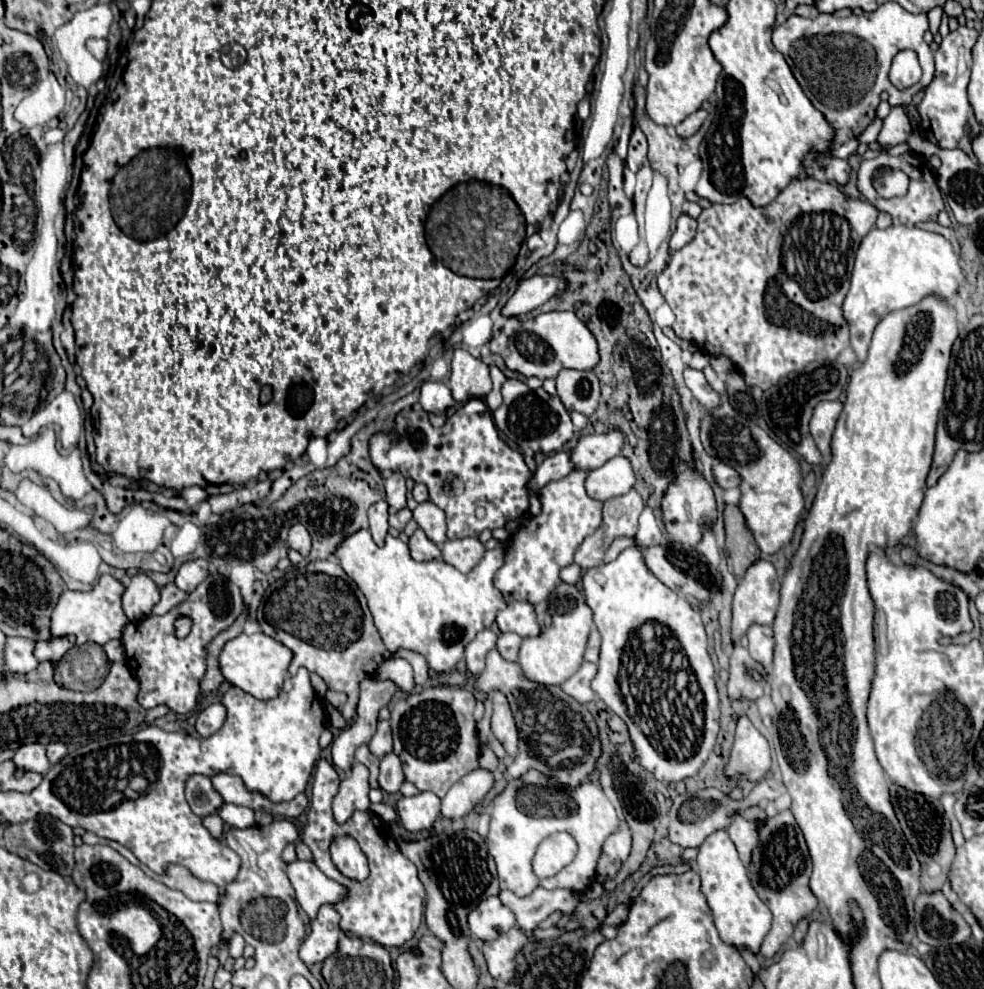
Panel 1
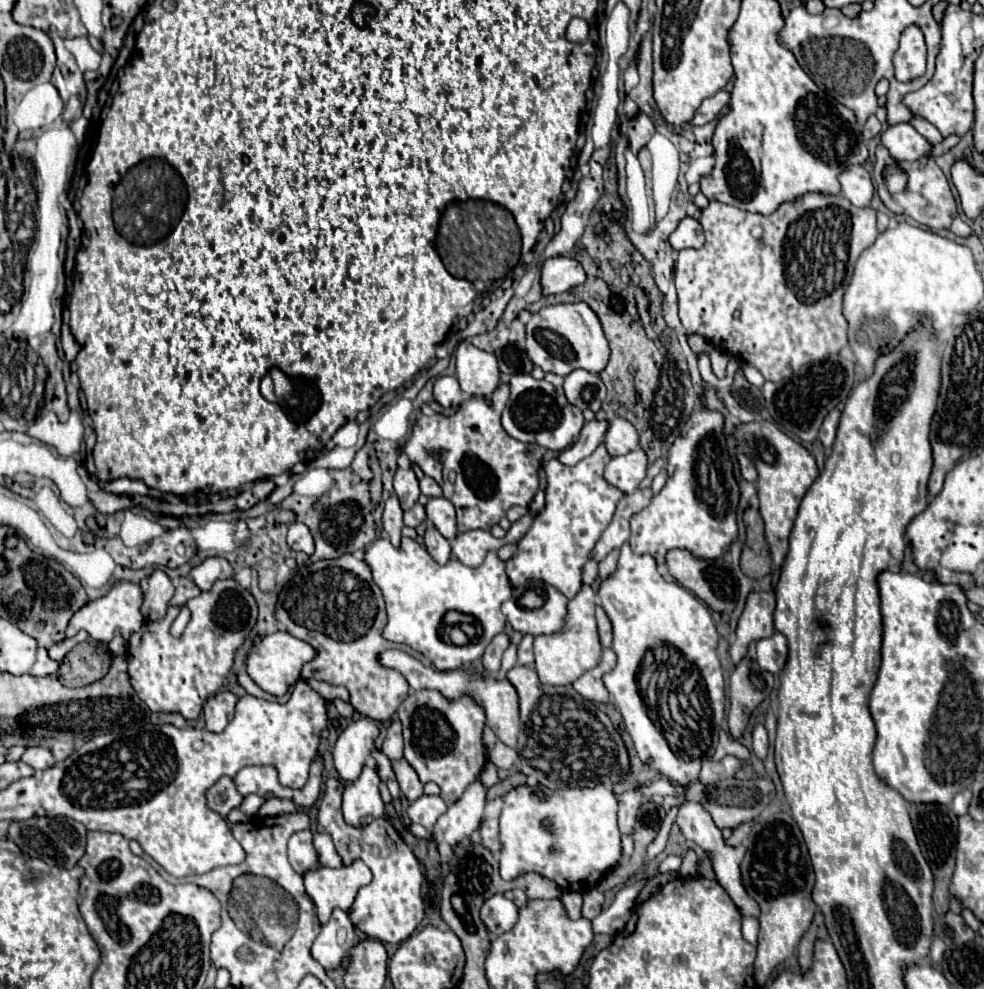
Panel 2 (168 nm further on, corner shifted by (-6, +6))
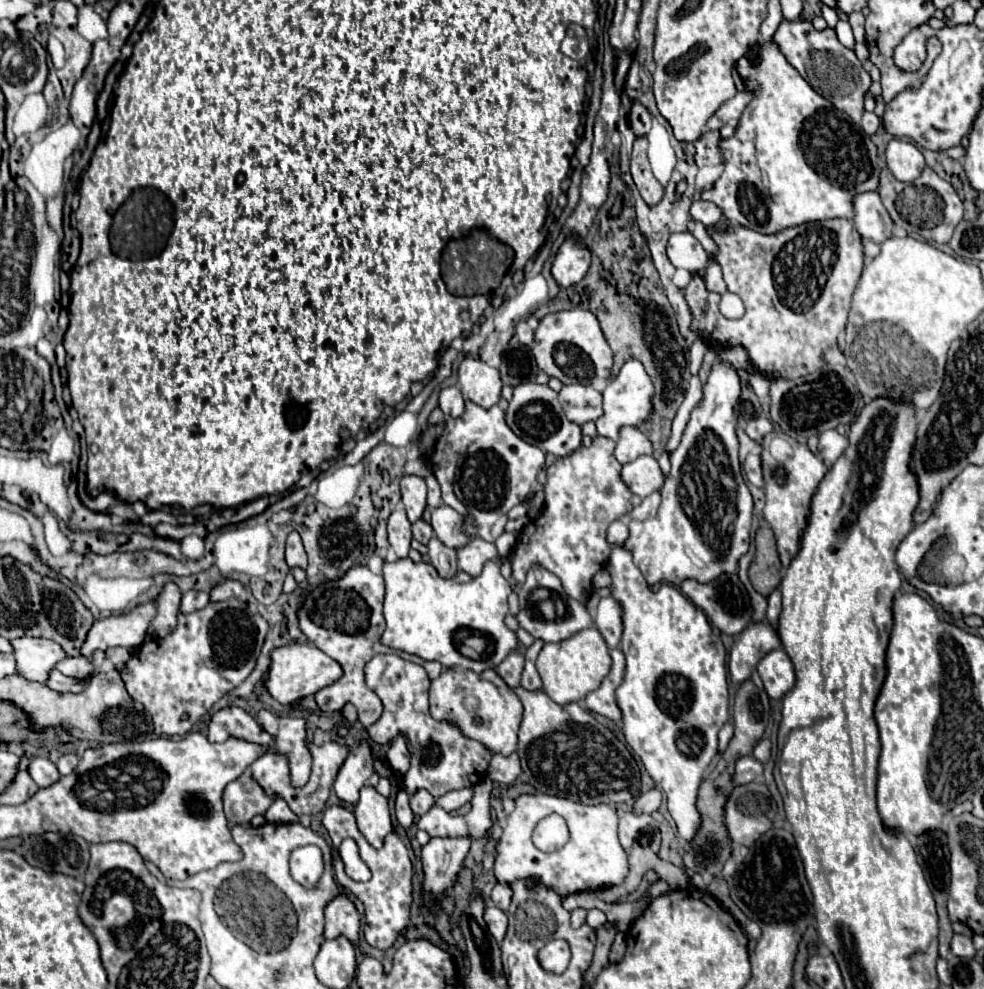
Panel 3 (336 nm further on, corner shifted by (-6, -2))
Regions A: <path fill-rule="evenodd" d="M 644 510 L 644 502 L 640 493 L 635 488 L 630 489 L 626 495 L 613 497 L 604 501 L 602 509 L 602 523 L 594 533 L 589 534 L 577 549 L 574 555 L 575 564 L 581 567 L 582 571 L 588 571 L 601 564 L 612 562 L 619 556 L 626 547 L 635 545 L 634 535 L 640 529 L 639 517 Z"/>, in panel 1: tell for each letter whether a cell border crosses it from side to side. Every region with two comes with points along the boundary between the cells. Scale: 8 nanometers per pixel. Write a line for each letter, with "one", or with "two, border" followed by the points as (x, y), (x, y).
A: two, border (633, 538), (618, 537), (604, 552), (603, 563)

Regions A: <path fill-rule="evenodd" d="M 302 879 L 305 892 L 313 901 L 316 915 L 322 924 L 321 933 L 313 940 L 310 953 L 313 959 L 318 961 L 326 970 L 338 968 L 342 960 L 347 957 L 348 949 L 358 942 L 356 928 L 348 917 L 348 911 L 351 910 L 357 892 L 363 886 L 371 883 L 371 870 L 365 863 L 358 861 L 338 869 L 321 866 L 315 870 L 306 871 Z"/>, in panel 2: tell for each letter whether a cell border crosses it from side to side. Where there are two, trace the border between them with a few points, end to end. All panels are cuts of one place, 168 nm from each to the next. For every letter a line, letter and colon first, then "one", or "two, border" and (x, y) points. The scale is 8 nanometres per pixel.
A: two, border (347, 912), (342, 908), (336, 907), (330, 913), (327, 922), (322, 924)

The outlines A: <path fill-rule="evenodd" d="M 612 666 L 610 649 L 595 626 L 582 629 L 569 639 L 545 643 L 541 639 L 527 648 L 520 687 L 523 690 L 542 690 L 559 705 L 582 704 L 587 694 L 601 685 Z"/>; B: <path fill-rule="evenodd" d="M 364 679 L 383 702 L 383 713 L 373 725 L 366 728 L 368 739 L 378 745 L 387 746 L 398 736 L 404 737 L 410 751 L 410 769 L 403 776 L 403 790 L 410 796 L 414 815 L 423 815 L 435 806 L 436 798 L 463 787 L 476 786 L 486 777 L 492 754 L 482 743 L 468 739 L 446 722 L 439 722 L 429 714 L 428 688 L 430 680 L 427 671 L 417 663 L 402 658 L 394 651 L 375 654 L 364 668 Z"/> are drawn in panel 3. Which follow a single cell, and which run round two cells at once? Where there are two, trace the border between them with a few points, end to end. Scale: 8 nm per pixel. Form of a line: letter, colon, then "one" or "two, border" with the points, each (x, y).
A: two, border (545, 643), (538, 652), (535, 662), (535, 668), (540, 677), (542, 689)
B: two, border (410, 796), (418, 788), (424, 788), (435, 798)

